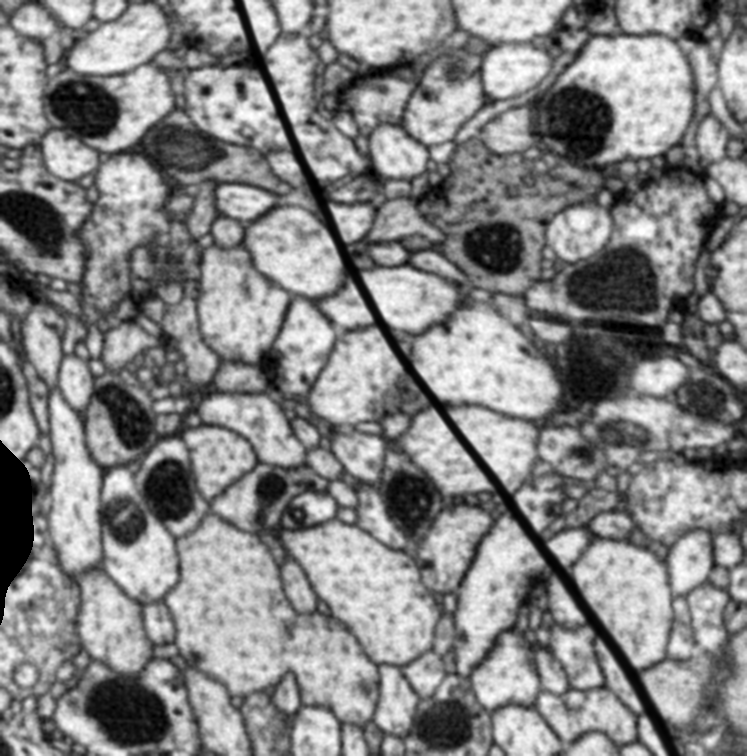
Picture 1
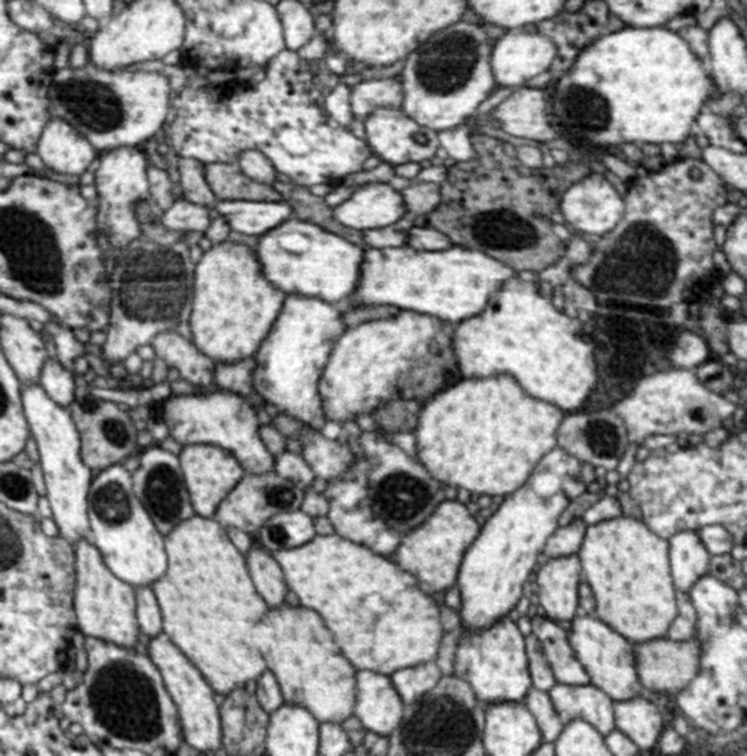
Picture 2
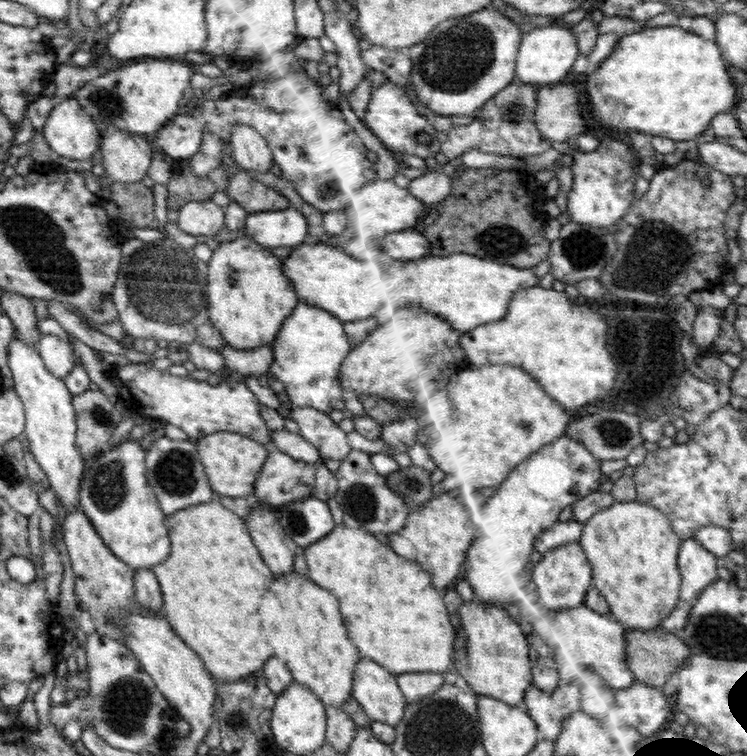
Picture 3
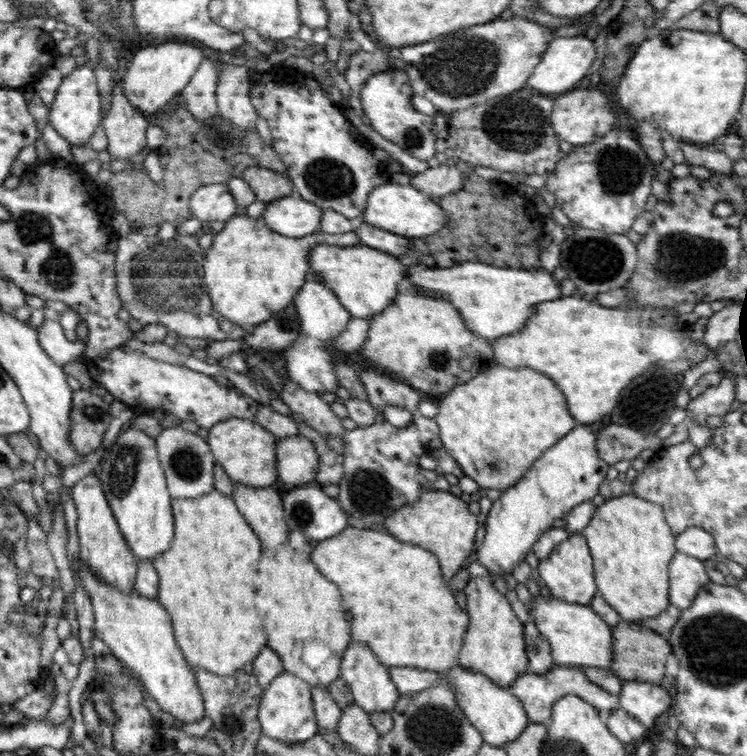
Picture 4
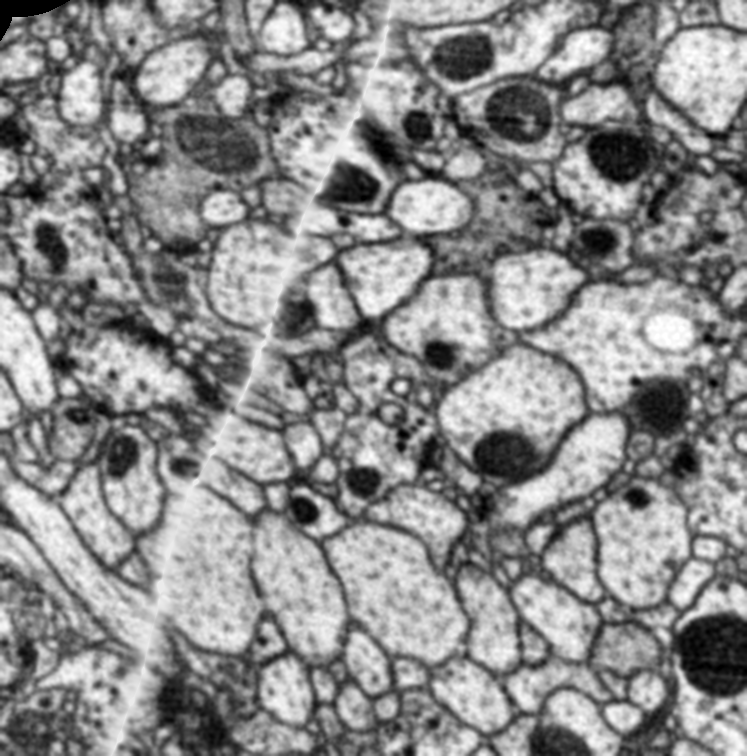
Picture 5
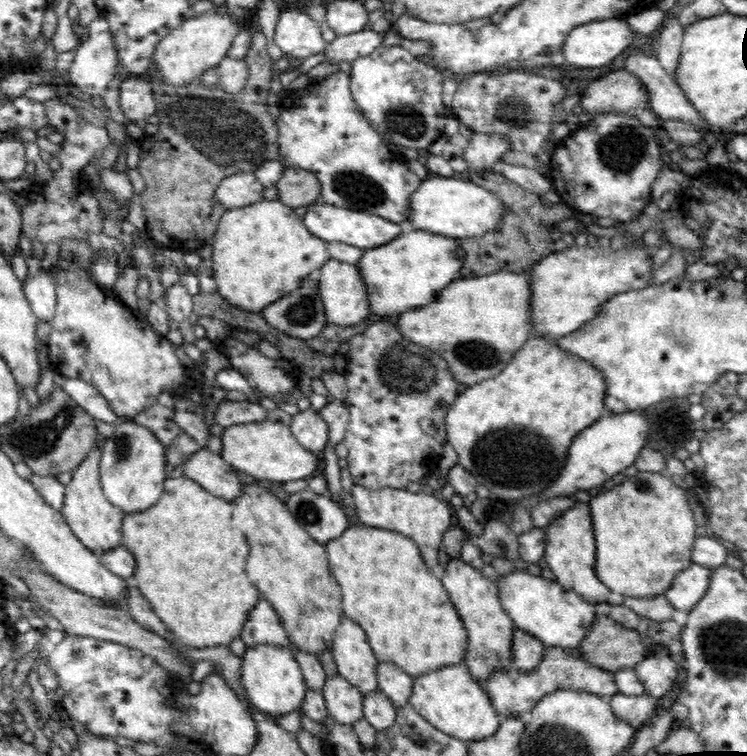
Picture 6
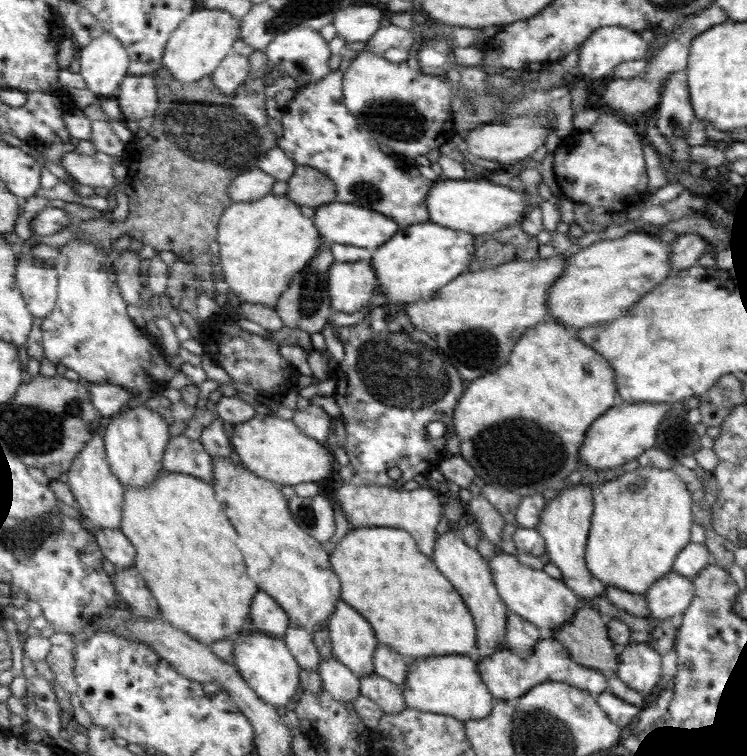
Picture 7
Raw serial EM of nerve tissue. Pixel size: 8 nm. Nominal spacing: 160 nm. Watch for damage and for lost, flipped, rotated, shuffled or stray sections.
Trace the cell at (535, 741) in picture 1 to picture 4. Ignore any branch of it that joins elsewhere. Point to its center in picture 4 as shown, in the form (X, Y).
(499, 715)

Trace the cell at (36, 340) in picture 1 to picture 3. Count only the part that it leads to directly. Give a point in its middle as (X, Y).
(20, 309)

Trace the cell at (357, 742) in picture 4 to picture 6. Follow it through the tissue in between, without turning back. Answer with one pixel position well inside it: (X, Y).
(345, 703)

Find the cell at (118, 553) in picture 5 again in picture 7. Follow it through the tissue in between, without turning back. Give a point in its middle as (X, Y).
(100, 497)

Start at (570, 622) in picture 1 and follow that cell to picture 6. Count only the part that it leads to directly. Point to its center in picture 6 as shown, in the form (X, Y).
(570, 551)

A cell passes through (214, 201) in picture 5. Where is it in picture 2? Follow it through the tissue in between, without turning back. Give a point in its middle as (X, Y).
(185, 217)

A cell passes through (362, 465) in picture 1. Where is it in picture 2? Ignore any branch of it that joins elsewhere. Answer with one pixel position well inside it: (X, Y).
(331, 462)

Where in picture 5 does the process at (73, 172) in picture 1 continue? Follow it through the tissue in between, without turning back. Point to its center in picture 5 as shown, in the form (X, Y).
(80, 102)

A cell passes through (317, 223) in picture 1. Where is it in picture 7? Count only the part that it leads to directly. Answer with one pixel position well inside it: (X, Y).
(424, 257)

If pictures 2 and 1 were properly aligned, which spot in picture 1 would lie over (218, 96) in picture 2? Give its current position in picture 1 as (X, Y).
(235, 76)

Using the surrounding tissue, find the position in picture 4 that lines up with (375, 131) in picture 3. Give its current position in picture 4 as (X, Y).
(373, 132)

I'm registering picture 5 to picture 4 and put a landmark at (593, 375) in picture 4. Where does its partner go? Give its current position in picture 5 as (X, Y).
(598, 365)

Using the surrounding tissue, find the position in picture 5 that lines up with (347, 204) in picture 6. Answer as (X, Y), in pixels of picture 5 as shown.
(346, 201)

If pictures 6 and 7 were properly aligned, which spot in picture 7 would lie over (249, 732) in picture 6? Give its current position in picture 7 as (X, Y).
(254, 736)

